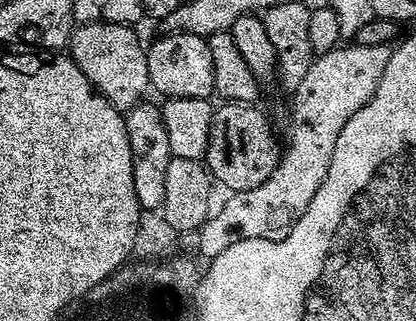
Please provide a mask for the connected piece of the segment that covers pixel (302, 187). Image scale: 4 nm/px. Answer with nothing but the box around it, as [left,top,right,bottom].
[199,44,391,260]

